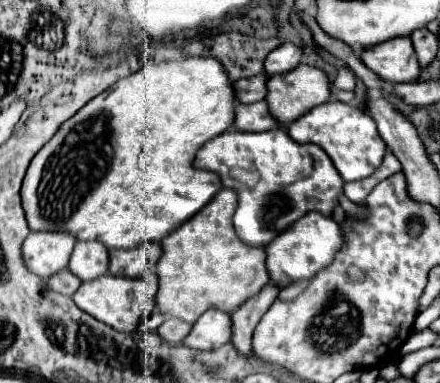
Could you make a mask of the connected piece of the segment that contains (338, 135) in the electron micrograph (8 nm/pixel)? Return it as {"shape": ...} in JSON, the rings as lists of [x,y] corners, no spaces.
{"shape":[[[330,101],[308,111],[304,117],[296,119],[288,127],[288,135],[296,143],[320,145],[328,153],[344,181],[358,181],[370,177],[380,167],[386,153],[386,145],[378,135],[374,119],[366,111],[340,101]]]}

